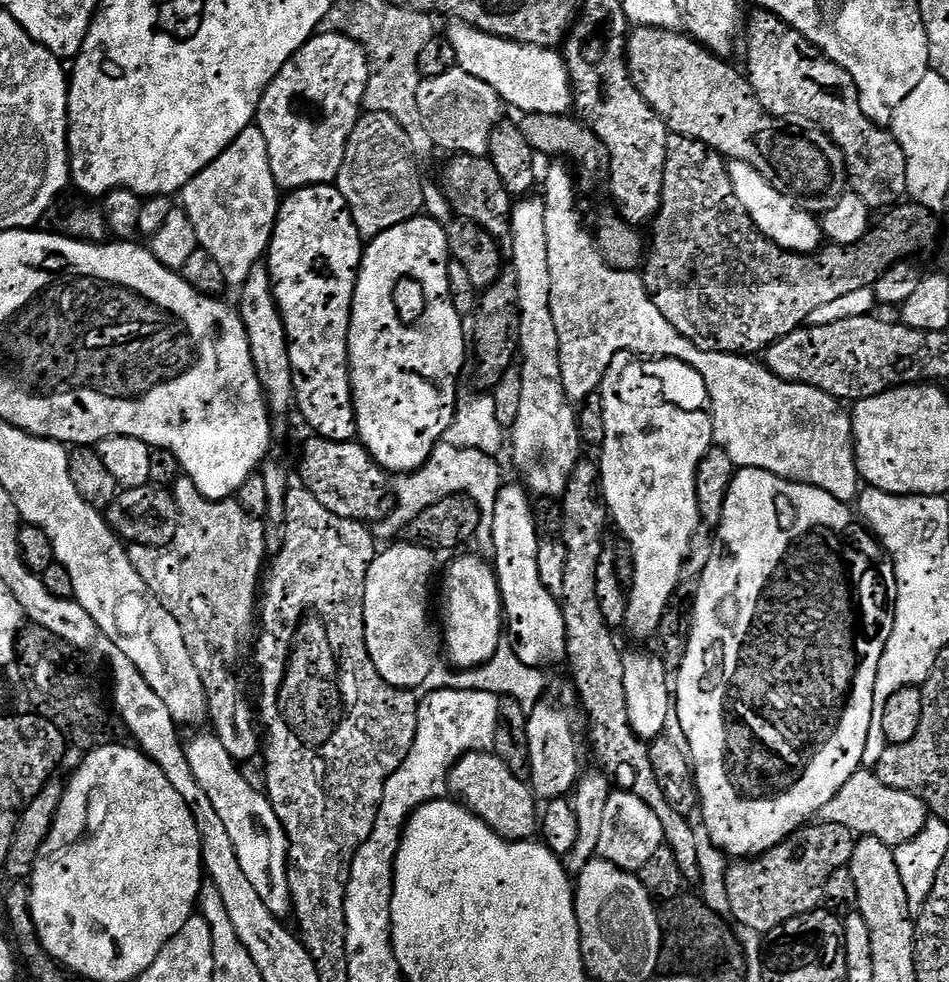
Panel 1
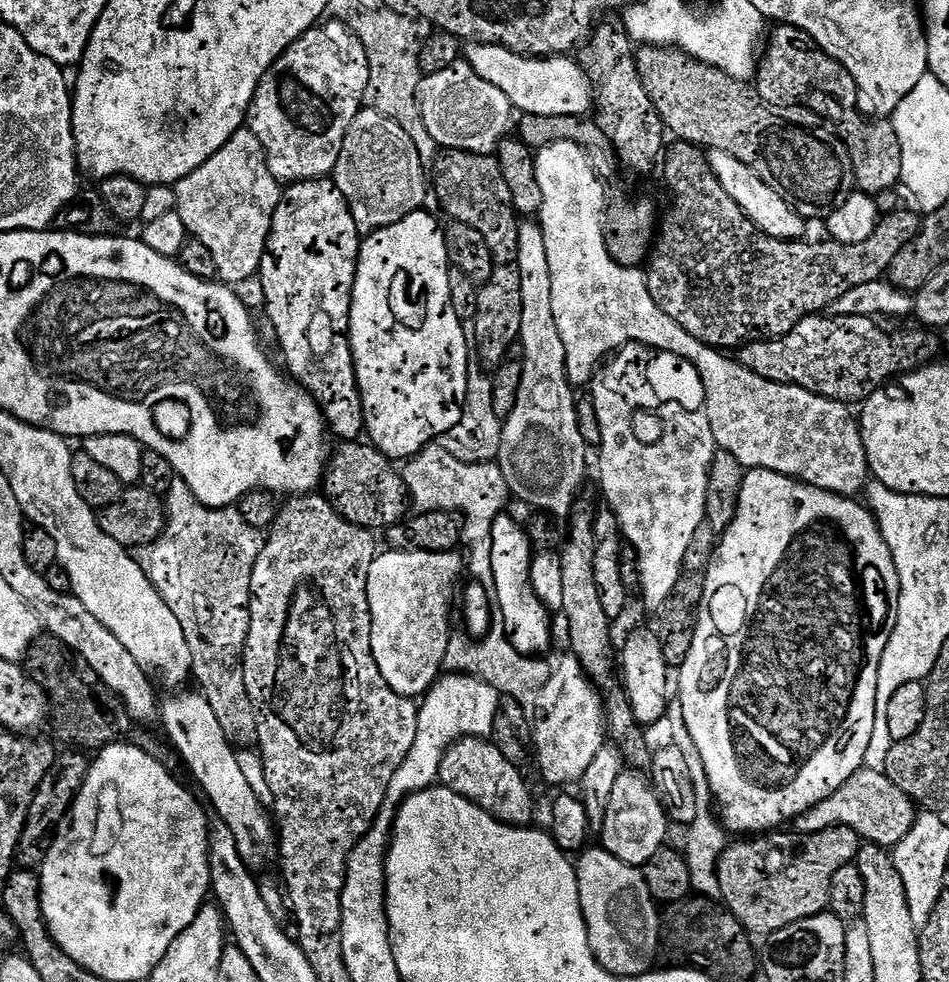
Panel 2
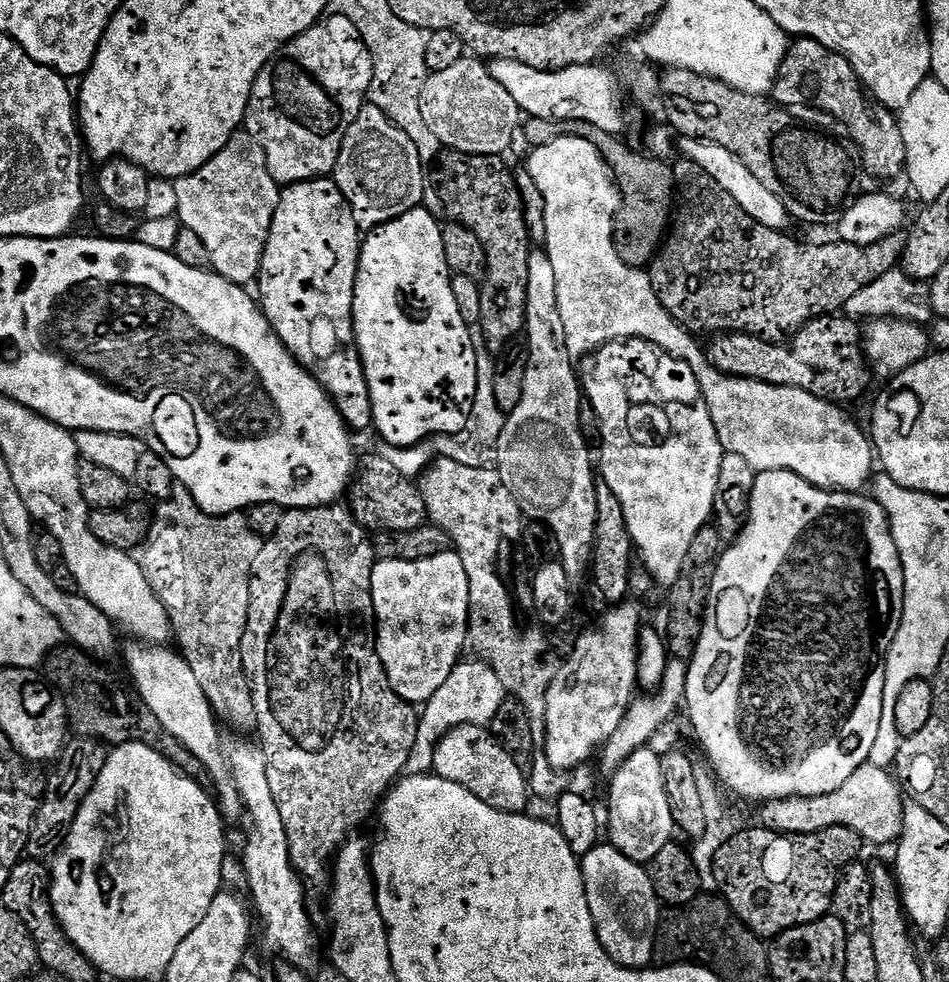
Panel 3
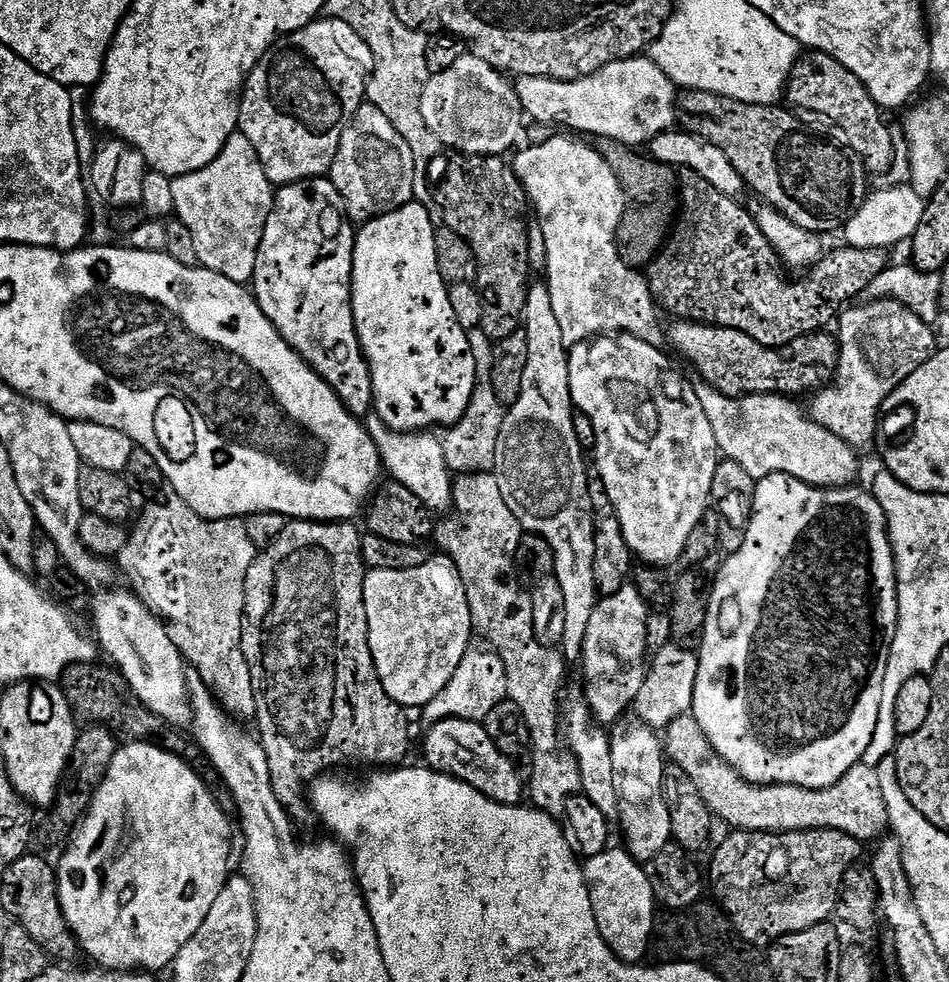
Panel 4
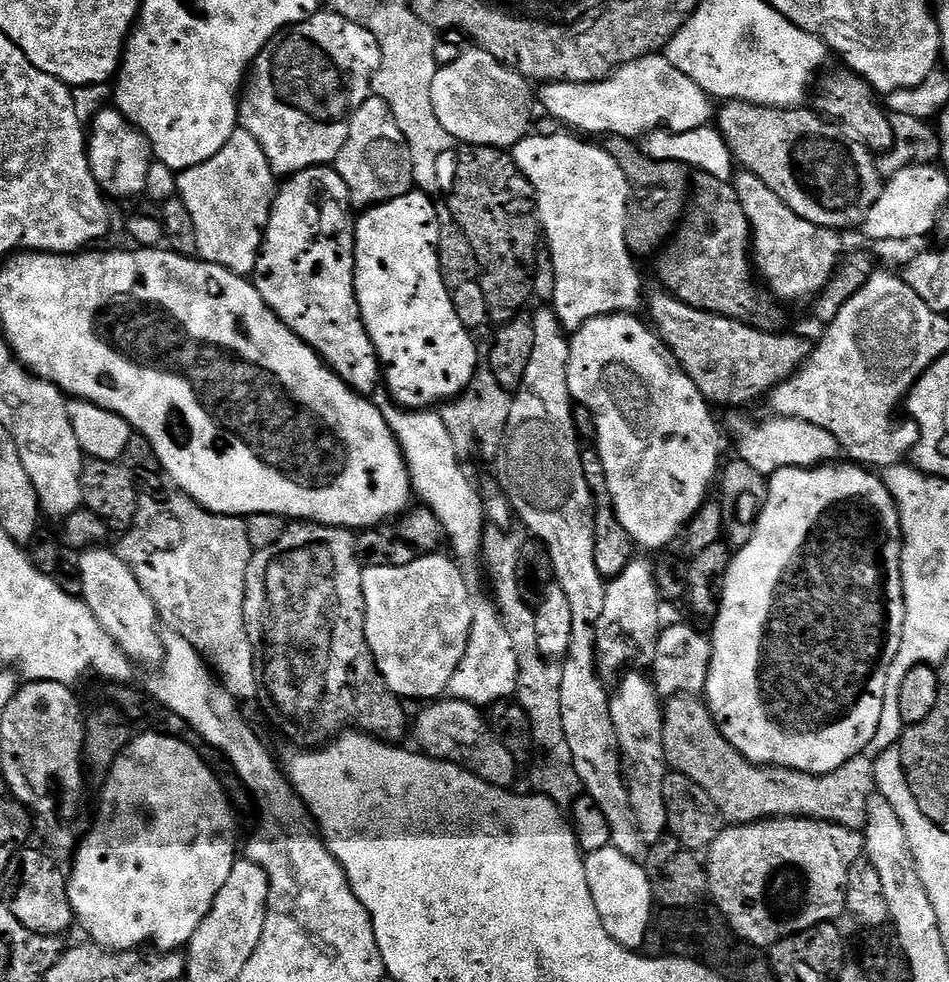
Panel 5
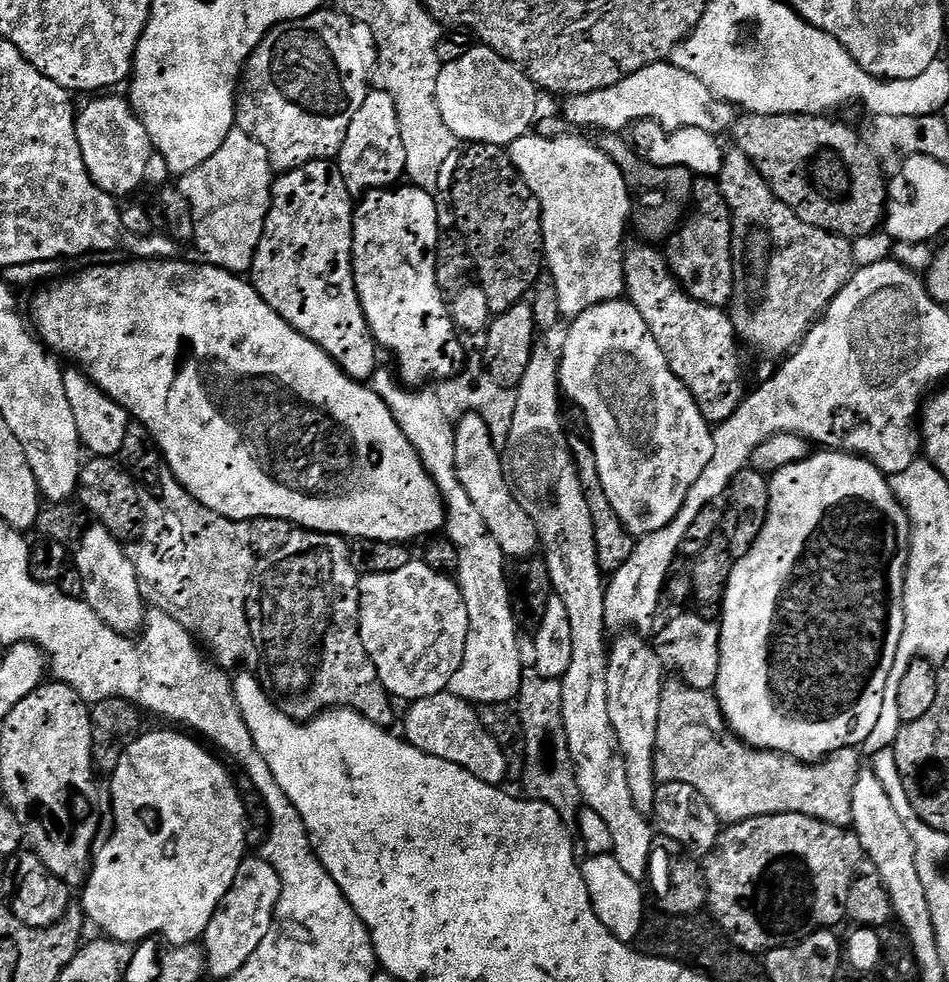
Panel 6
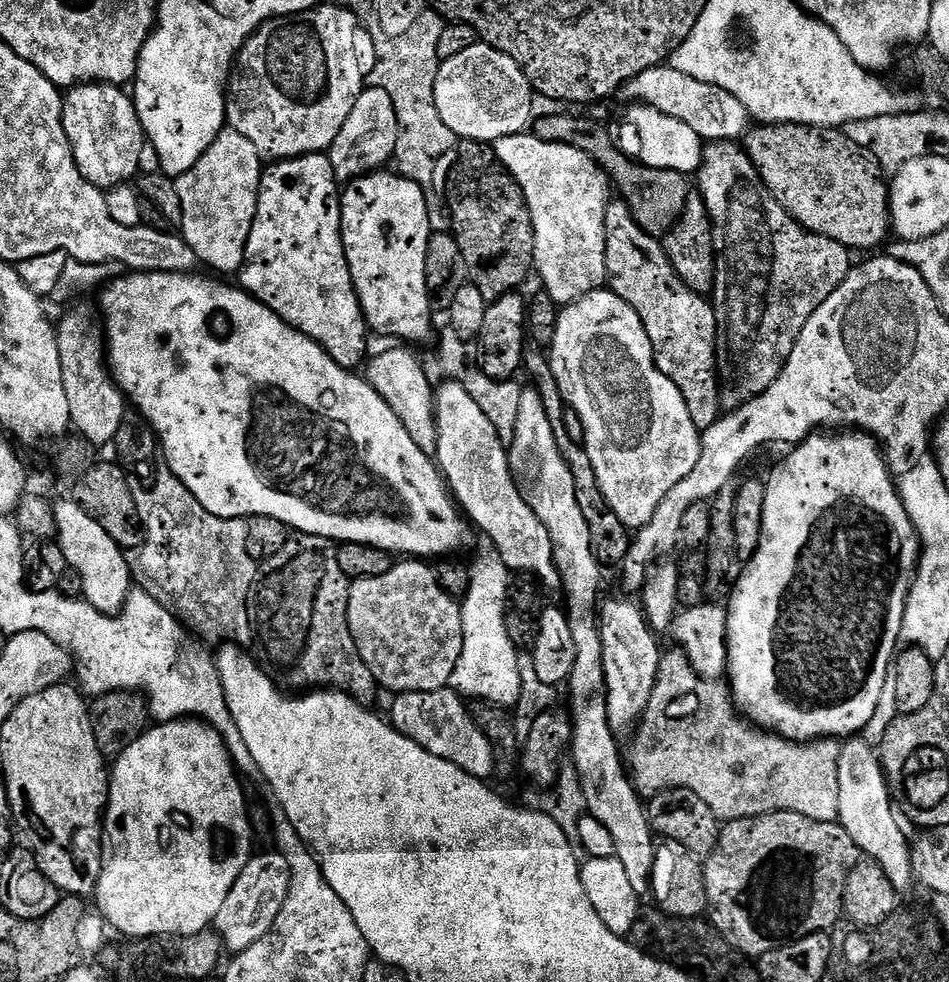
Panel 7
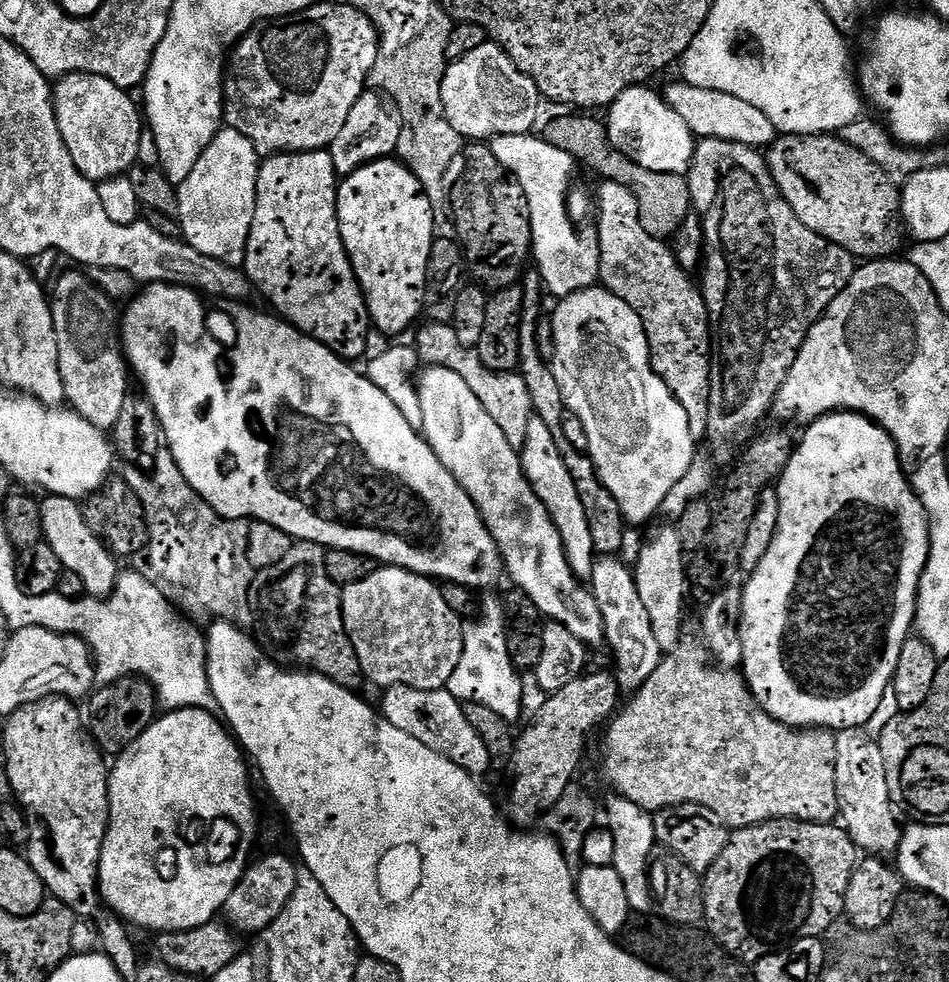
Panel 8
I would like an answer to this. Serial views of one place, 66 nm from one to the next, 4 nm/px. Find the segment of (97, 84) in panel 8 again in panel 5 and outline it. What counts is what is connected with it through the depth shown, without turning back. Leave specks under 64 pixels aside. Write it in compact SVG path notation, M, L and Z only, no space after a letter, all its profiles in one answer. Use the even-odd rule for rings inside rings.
M108 106L108 108L102 109L93 118L92 128L90 124L86 136L90 170L94 174L94 182L98 182L100 191L104 193L105 197L112 198L112 196L117 196L120 200L126 199L127 196L143 197L144 187L146 186L146 174L150 170L152 163L154 163L154 157L152 155L152 147L148 145L147 138L142 135L140 130L133 126L115 106Z

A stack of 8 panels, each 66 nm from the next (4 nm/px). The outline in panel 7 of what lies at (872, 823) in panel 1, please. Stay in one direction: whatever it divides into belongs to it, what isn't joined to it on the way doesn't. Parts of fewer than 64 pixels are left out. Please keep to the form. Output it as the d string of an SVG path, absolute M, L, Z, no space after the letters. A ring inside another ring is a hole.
M681 650L675 652L665 651L660 658L658 666L658 678L654 682L654 690L650 694L650 702L646 706L644 715L638 721L638 727L635 729L634 737L636 741L632 744L632 749L627 749L626 764L630 769L630 779L636 786L636 791L641 797L651 798L657 796L659 792L665 792L671 788L681 788L690 790L714 810L716 819L721 822L729 820L745 820L751 816L764 816L767 812L797 812L806 818L814 818L818 822L837 823L840 818L838 808L838 770L840 762L841 741L836 738L821 738L811 742L797 742L787 740L784 736L778 736L774 732L761 730L757 725L749 722L747 719L739 720L736 701L732 699L731 687L723 679L707 680L695 672L694 666L691 665L687 653Z

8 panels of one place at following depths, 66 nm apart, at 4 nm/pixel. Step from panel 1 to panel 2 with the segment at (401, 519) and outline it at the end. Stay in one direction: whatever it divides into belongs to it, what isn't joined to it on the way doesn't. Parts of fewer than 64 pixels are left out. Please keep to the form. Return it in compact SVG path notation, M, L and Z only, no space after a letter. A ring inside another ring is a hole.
M433 442L428 445L427 448L423 448L416 456L407 461L406 467L403 469L402 475L405 480L405 484L408 487L408 494L411 500L411 507L415 509L417 513L422 512L451 512L453 514L459 514L462 517L462 544L466 549L468 547L469 556L466 556L466 568L470 573L472 571L471 579L479 582L485 586L492 583L492 567L490 566L490 546L492 545L492 531L494 530L494 522L499 516L505 515L506 509L504 508L510 501L510 493L508 491L508 483L506 478L502 474L499 463L489 462L487 464L471 464L470 462L462 462L458 458L454 458L454 454L446 454L446 450L440 448L439 443Z

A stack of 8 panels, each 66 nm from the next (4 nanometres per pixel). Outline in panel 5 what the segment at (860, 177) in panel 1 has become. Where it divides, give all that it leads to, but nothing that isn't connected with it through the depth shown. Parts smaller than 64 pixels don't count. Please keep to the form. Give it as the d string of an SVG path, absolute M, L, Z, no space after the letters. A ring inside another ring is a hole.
M851 70L843 71L836 72L833 76L821 75L819 77L820 85L818 85L818 80L814 88L814 96L816 92L815 111L829 121L847 129L859 143L868 149L869 153L885 154L890 152L894 143L894 132L891 130L889 113L886 111L885 105L881 101L880 104L876 101L877 93L861 76Z

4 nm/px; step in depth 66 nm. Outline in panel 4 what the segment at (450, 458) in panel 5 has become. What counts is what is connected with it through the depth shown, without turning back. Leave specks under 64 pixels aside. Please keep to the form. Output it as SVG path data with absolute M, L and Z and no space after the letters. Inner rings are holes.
M428 430L419 432L376 432L374 439L380 449L380 457L385 469L392 471L391 479L404 484L425 503L428 509L452 508L453 473L446 462L440 436Z

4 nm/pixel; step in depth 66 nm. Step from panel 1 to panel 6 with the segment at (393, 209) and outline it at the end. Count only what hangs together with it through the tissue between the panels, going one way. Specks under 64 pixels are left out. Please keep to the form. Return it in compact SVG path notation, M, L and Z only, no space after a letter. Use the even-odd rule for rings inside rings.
M369 91L366 102L362 102L358 114L354 114L350 122L350 130L346 130L338 167L349 192L353 194L387 190L405 179L406 146L402 146L398 110L394 110L394 98L390 98L390 94Z

